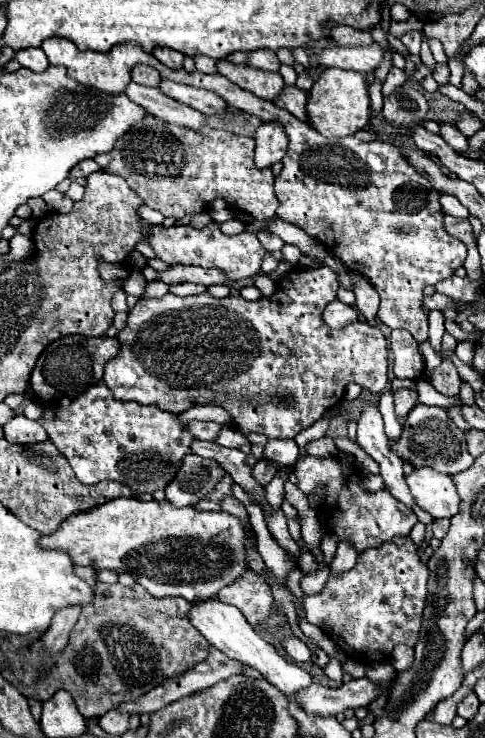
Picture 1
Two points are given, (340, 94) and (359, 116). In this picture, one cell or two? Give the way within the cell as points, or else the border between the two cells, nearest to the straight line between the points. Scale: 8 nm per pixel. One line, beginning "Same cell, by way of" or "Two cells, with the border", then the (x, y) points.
Same cell, by way of (348, 107)

